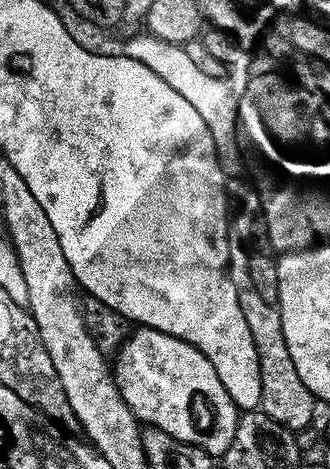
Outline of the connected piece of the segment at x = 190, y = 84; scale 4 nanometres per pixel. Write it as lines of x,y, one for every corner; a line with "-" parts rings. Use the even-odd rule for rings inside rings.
143,34
141,38
133,38
126,42
123,48
124,55
135,58
135,62
143,62
143,66
148,66
167,82
191,106
195,106
195,111
203,117
203,122
207,122
207,130
211,130
211,138
215,138
215,154
219,158
219,166
227,174
237,174
241,168
241,148
243,152
243,140
239,135
239,102
247,83
246,77
241,74
226,74
223,78
210,78
206,73
200,72
191,62
187,55
187,50
180,44
163,42
154,36

